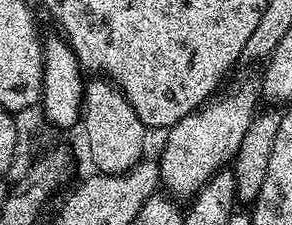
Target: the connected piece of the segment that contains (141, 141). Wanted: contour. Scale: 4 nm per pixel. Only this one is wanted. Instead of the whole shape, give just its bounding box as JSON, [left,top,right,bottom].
[83,78,146,174]

